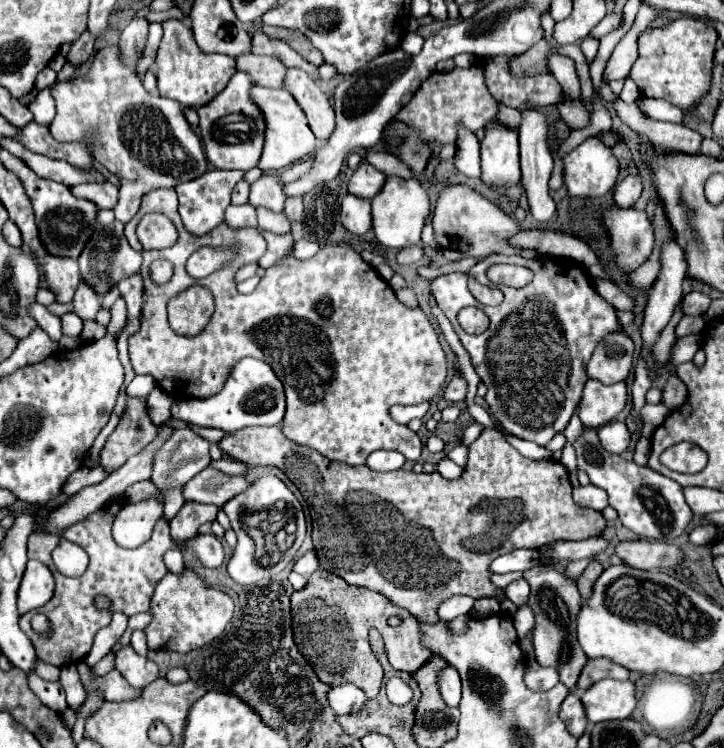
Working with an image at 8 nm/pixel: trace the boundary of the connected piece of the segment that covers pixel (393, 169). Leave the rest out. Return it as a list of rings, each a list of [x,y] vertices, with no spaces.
[[[369,150],[367,152],[367,162],[373,164],[377,170],[380,170],[386,176],[398,176],[405,180],[413,178],[410,169],[394,155],[383,154],[383,152],[377,154],[377,152]]]

